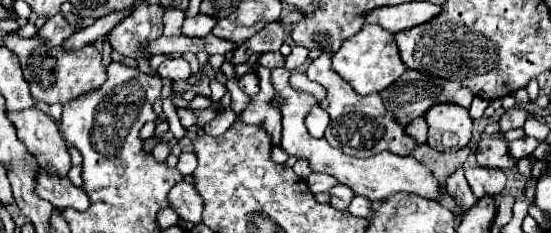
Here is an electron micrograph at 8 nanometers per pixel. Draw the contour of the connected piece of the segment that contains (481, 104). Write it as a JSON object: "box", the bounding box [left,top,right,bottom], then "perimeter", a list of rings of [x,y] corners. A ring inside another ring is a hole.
{"box":[469,96,490,120],"perimeter":[[[475,96],[469,107],[470,117],[473,120],[480,119],[489,104],[490,102],[488,100]]]}

